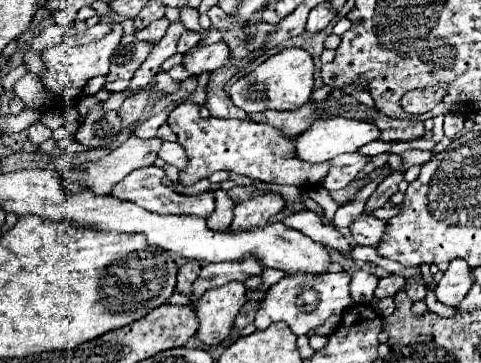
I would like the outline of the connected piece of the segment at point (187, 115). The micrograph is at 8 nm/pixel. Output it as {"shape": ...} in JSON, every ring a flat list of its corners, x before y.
{"shape":[[187,101,181,103,175,111,169,113,167,119,169,127,177,135,177,143,187,153,187,165,179,171,181,185,193,185,201,179,207,179,215,171,231,171,245,175,249,179,257,179,263,183,277,183,277,185,295,185,301,189,311,189,319,185,319,181,327,175,329,163,305,163,295,157,295,145,291,139,283,135,283,131,253,123,253,121,239,121,239,119,203,119,199,115,199,105]]}

